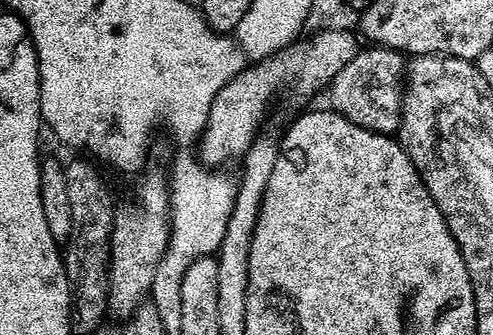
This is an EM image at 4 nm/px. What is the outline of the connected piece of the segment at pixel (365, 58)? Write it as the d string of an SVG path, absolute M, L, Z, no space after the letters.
M369 46L366 52L365 49L358 51L357 56L351 58L351 62L347 62L347 66L343 66L343 70L339 70L339 74L335 74L335 78L329 83L327 89L328 107L360 128L386 134L396 133L401 126L401 97L406 67L406 57L393 48Z

